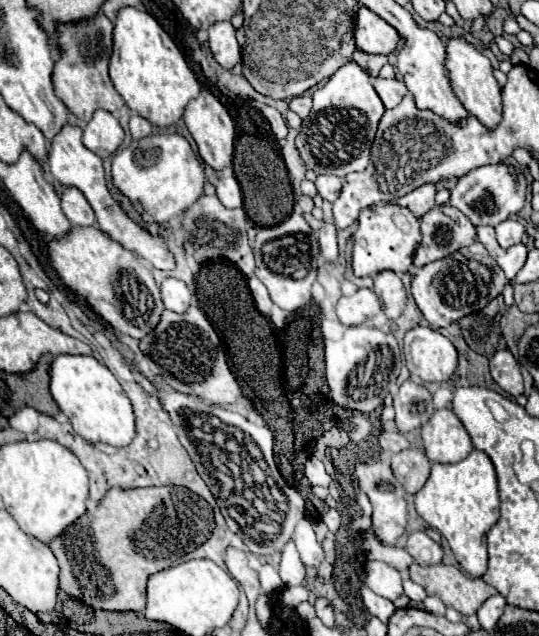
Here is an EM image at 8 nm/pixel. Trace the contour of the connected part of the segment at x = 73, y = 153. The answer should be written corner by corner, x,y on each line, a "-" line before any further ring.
72,124
64,126
62,132
52,140
50,150
48,150
48,170
52,172
52,176
60,184
64,184
68,188
78,188
84,194
84,198
88,200
88,204
92,206
92,210
96,214
98,228
104,234
110,234
110,238
114,238
114,242
118,242
120,246
124,246
132,254
140,256
142,260
150,262
158,270
174,270
176,268
176,260
174,260
172,252
168,250
166,238
160,234
150,234
136,220
132,220
128,212
122,210
118,200
114,200
110,196
110,190
106,186
106,172
102,168
102,160
100,160
100,156
96,156
94,152
90,152
82,144
82,130
78,126
72,126

